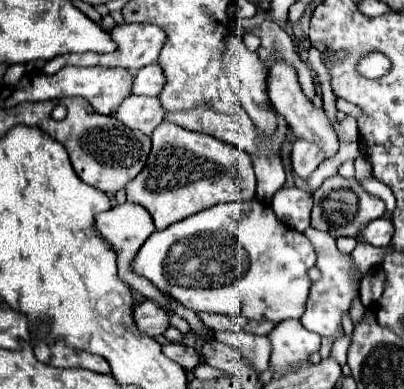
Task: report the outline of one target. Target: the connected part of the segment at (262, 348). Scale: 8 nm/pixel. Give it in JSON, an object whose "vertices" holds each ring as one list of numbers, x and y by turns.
{"vertices":[[247,331,239,333,219,333,215,335,221,343,227,343,235,349,239,349,245,359,257,369,257,371,265,371,267,363,269,363,269,355,271,355,271,341,269,337,261,337,261,335,253,335]]}

